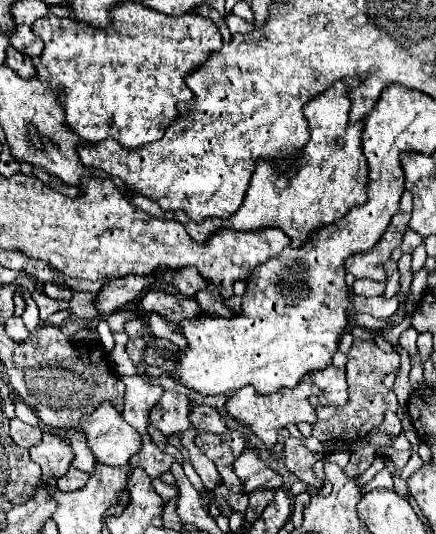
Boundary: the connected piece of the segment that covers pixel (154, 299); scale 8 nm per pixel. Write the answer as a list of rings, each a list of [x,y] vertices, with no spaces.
[[[147,291],[145,297],[137,303],[137,311],[141,317],[149,317],[151,313],[161,315],[169,323],[173,323],[175,331],[181,333],[179,321],[185,317],[201,317],[205,315],[197,305],[195,297],[183,297],[179,293],[165,293],[165,291]]]

